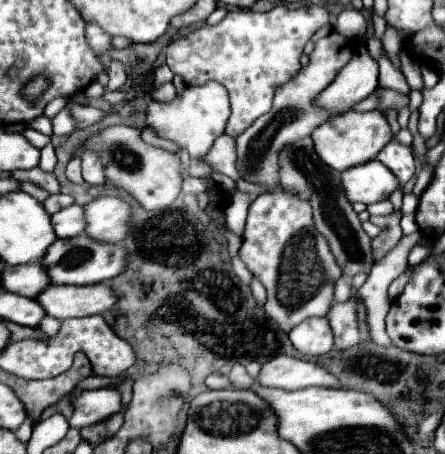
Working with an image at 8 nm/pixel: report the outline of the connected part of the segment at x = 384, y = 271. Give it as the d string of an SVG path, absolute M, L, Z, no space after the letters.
M421 233L413 237L405 235L399 245L379 263L373 265L365 285L359 289L359 299L365 307L365 321L369 325L369 335L377 345L391 345L391 339L385 331L385 317L391 307L391 297L387 293L391 281L399 277L407 269L407 253L413 245L417 245Z

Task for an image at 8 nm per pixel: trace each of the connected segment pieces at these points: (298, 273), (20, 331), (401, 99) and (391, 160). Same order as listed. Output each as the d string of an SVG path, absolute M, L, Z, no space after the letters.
M263 193L249 207L241 259L267 289L265 311L289 333L309 317L323 317L333 303L333 287L341 269L329 249L327 239L317 233L311 205L289 193Z
M7 323L9 325L9 331L11 331L11 337L9 337L9 343L13 341L21 341L21 339L45 339L41 335L39 329L31 329L31 327L23 327L23 325L17 325L17 323Z
M383 89L381 91L381 111L389 109L389 107L401 109L407 103L409 103L409 97L405 97L405 95L401 95L401 93L393 91L393 89Z
M391 139L391 143L377 155L377 159L397 175L401 185L405 185L417 171L413 149L401 145L397 139Z

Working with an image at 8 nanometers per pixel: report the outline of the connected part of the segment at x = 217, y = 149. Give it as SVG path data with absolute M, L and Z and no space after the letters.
M221 135L213 149L203 157L203 163L207 163L213 171L217 173L223 173L231 179L239 179L239 173L237 173L237 151L235 151L235 139L229 139L227 135Z

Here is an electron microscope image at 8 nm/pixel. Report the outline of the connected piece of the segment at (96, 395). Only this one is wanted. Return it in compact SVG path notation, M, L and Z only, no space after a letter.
M95 389L95 391L79 391L79 395L71 397L73 415L69 417L69 425L75 429L83 429L91 423L103 421L109 415L121 409L121 395L115 389Z

